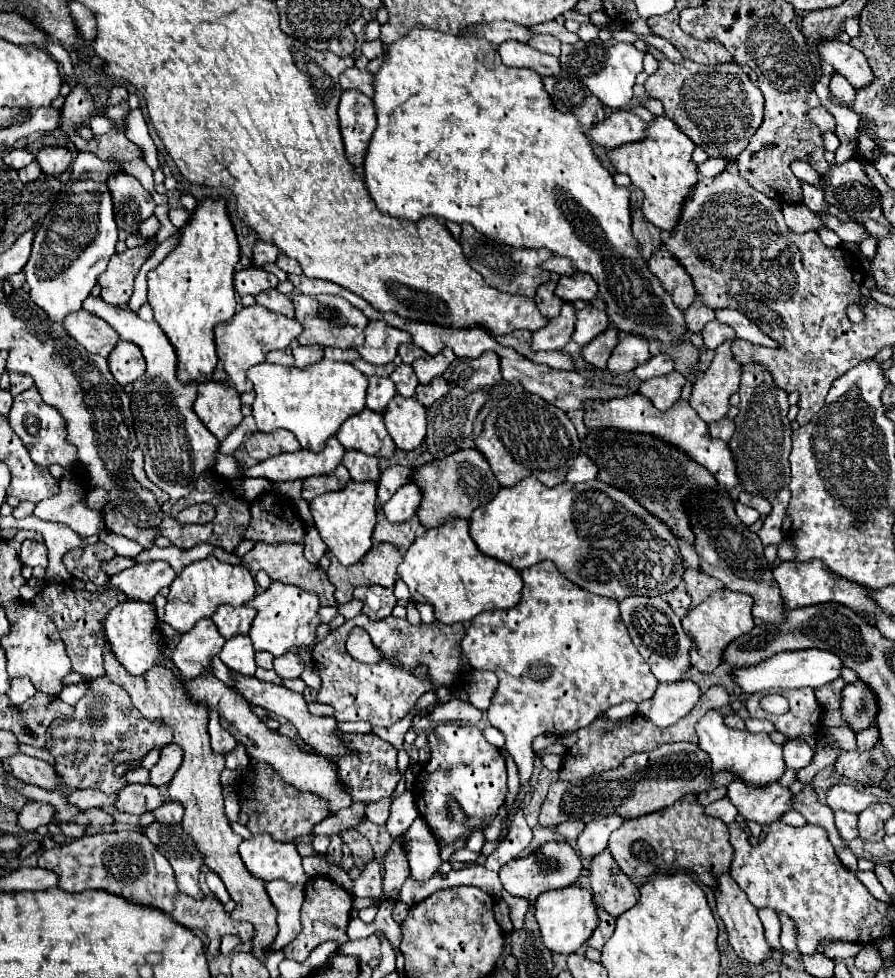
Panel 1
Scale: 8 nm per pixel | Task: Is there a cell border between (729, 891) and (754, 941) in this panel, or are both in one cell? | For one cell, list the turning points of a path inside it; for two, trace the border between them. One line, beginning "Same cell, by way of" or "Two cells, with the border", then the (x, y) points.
Same cell, by way of (746, 930)

